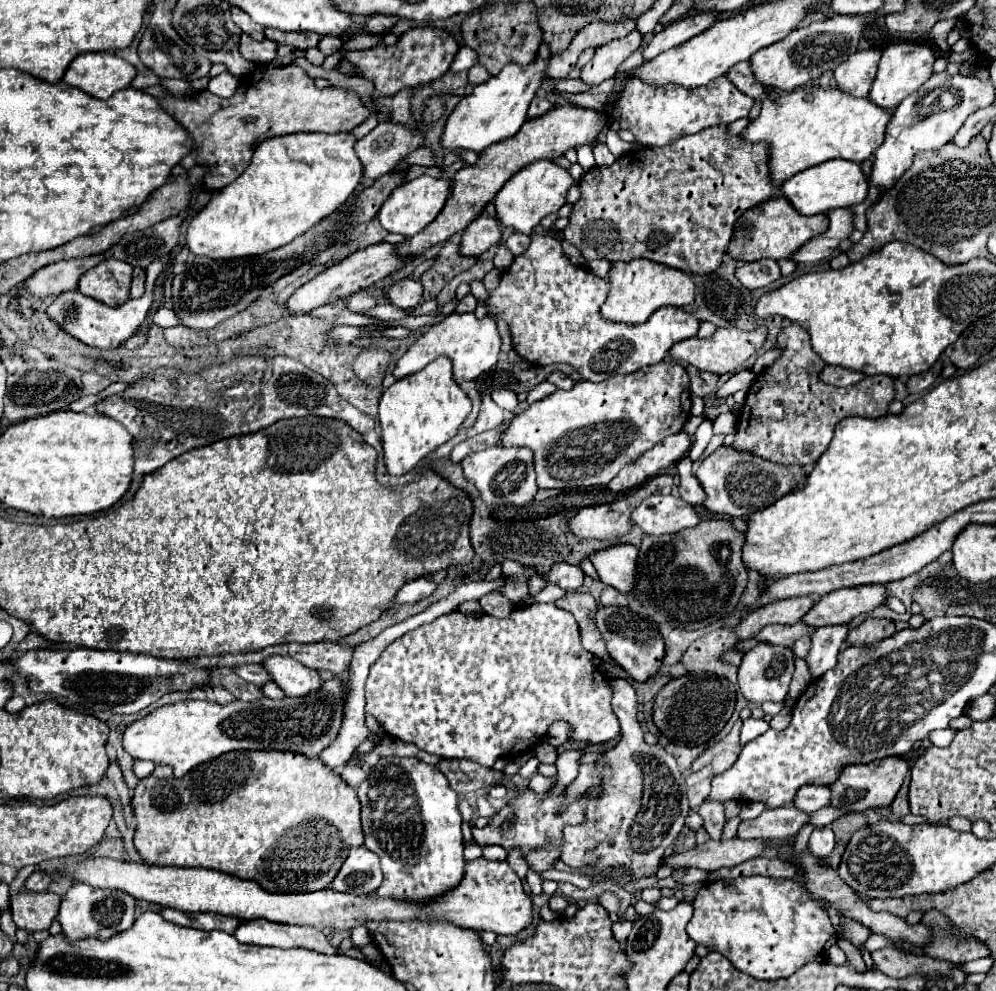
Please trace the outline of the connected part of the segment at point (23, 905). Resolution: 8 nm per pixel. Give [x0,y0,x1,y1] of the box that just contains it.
[11,890,61,932]

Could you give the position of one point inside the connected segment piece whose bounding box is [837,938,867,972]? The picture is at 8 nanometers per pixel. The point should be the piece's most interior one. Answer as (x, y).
(853, 956)

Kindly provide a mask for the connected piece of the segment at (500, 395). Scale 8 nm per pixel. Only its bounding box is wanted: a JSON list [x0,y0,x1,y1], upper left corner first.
[491,390,519,412]

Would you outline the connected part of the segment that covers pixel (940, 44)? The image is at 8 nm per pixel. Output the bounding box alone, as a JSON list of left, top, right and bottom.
[929,19,957,51]

